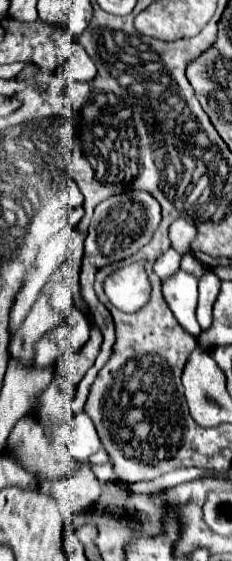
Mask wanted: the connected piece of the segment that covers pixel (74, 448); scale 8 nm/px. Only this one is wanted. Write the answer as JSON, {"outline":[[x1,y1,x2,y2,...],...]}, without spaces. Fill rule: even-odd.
{"outline":[[77,414,73,420,73,444,67,446,69,454,77,460,89,458,99,450,99,436,95,432,95,426,87,414]]}

